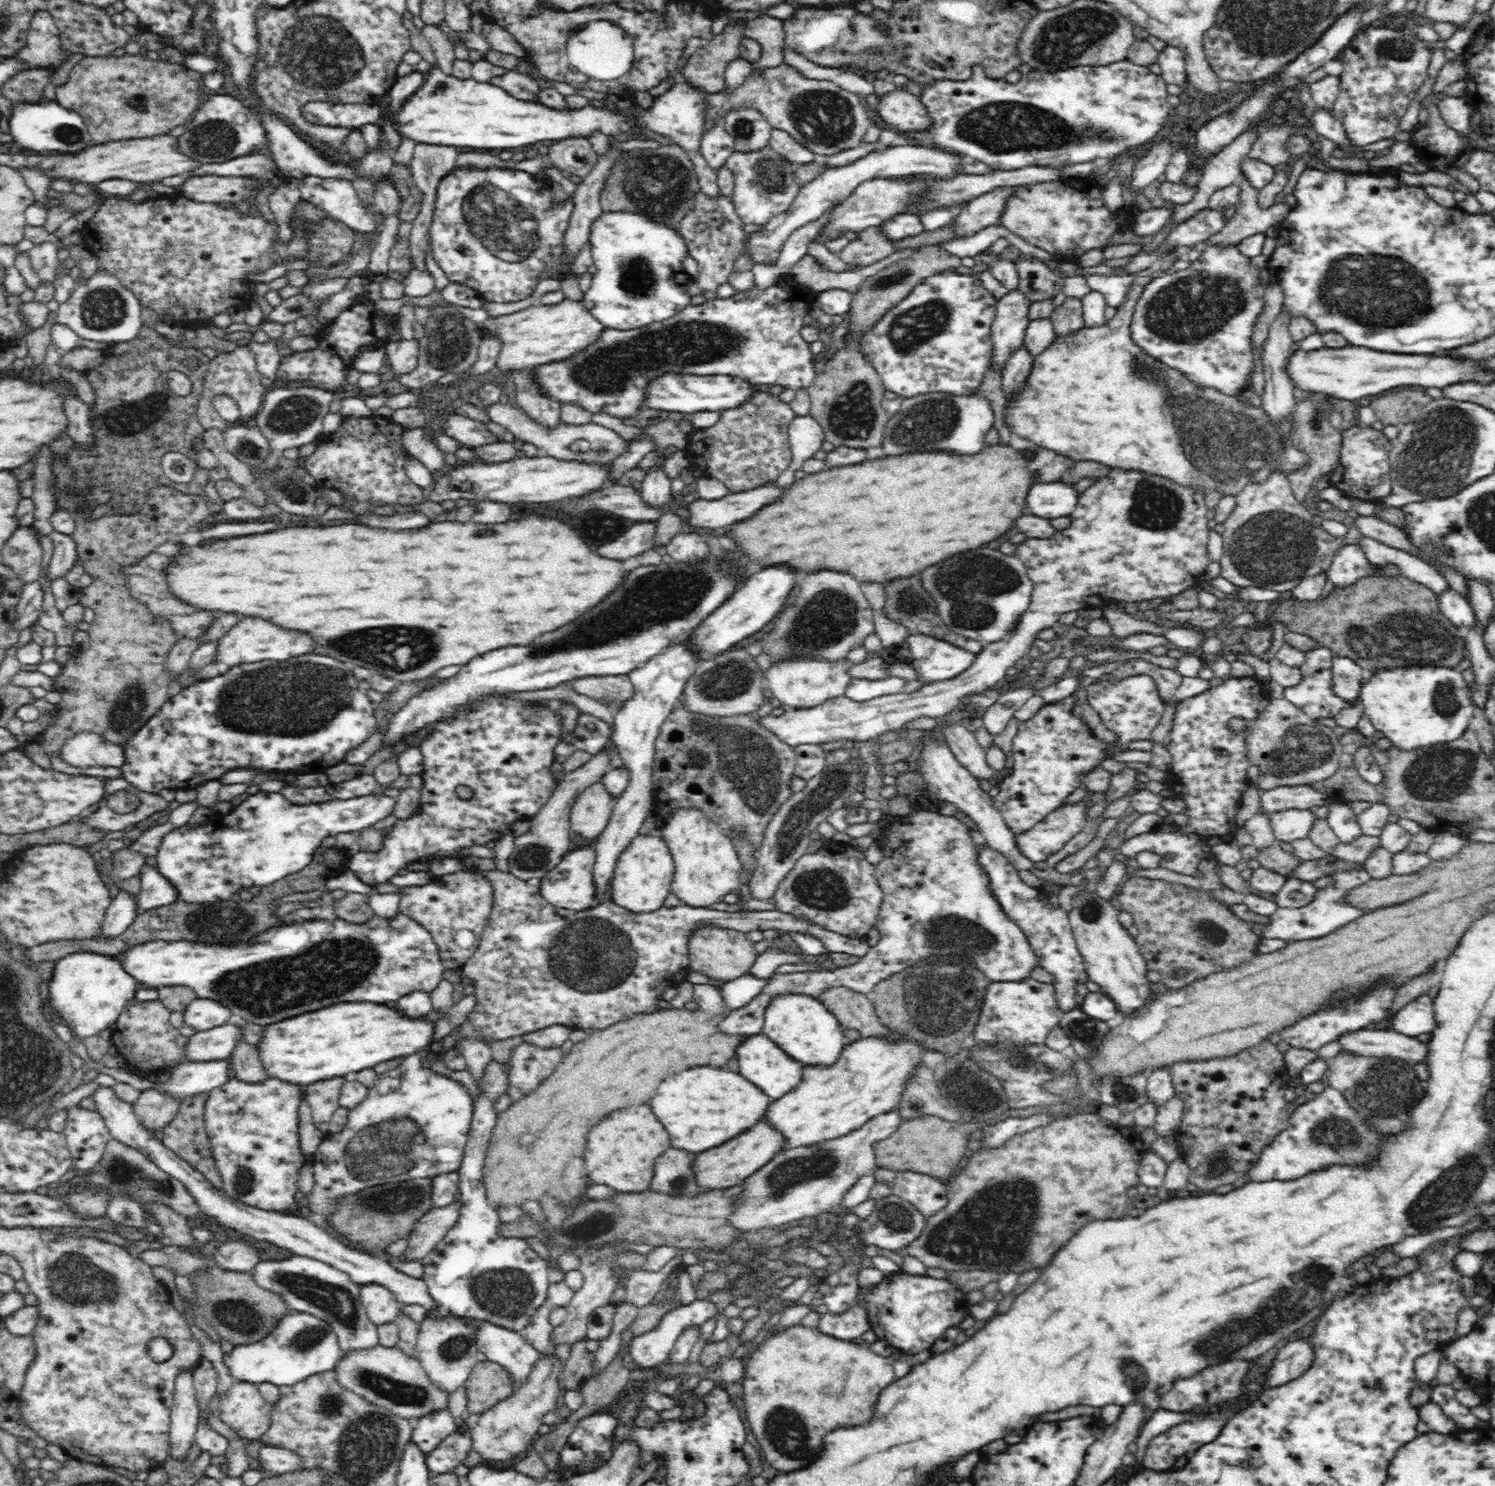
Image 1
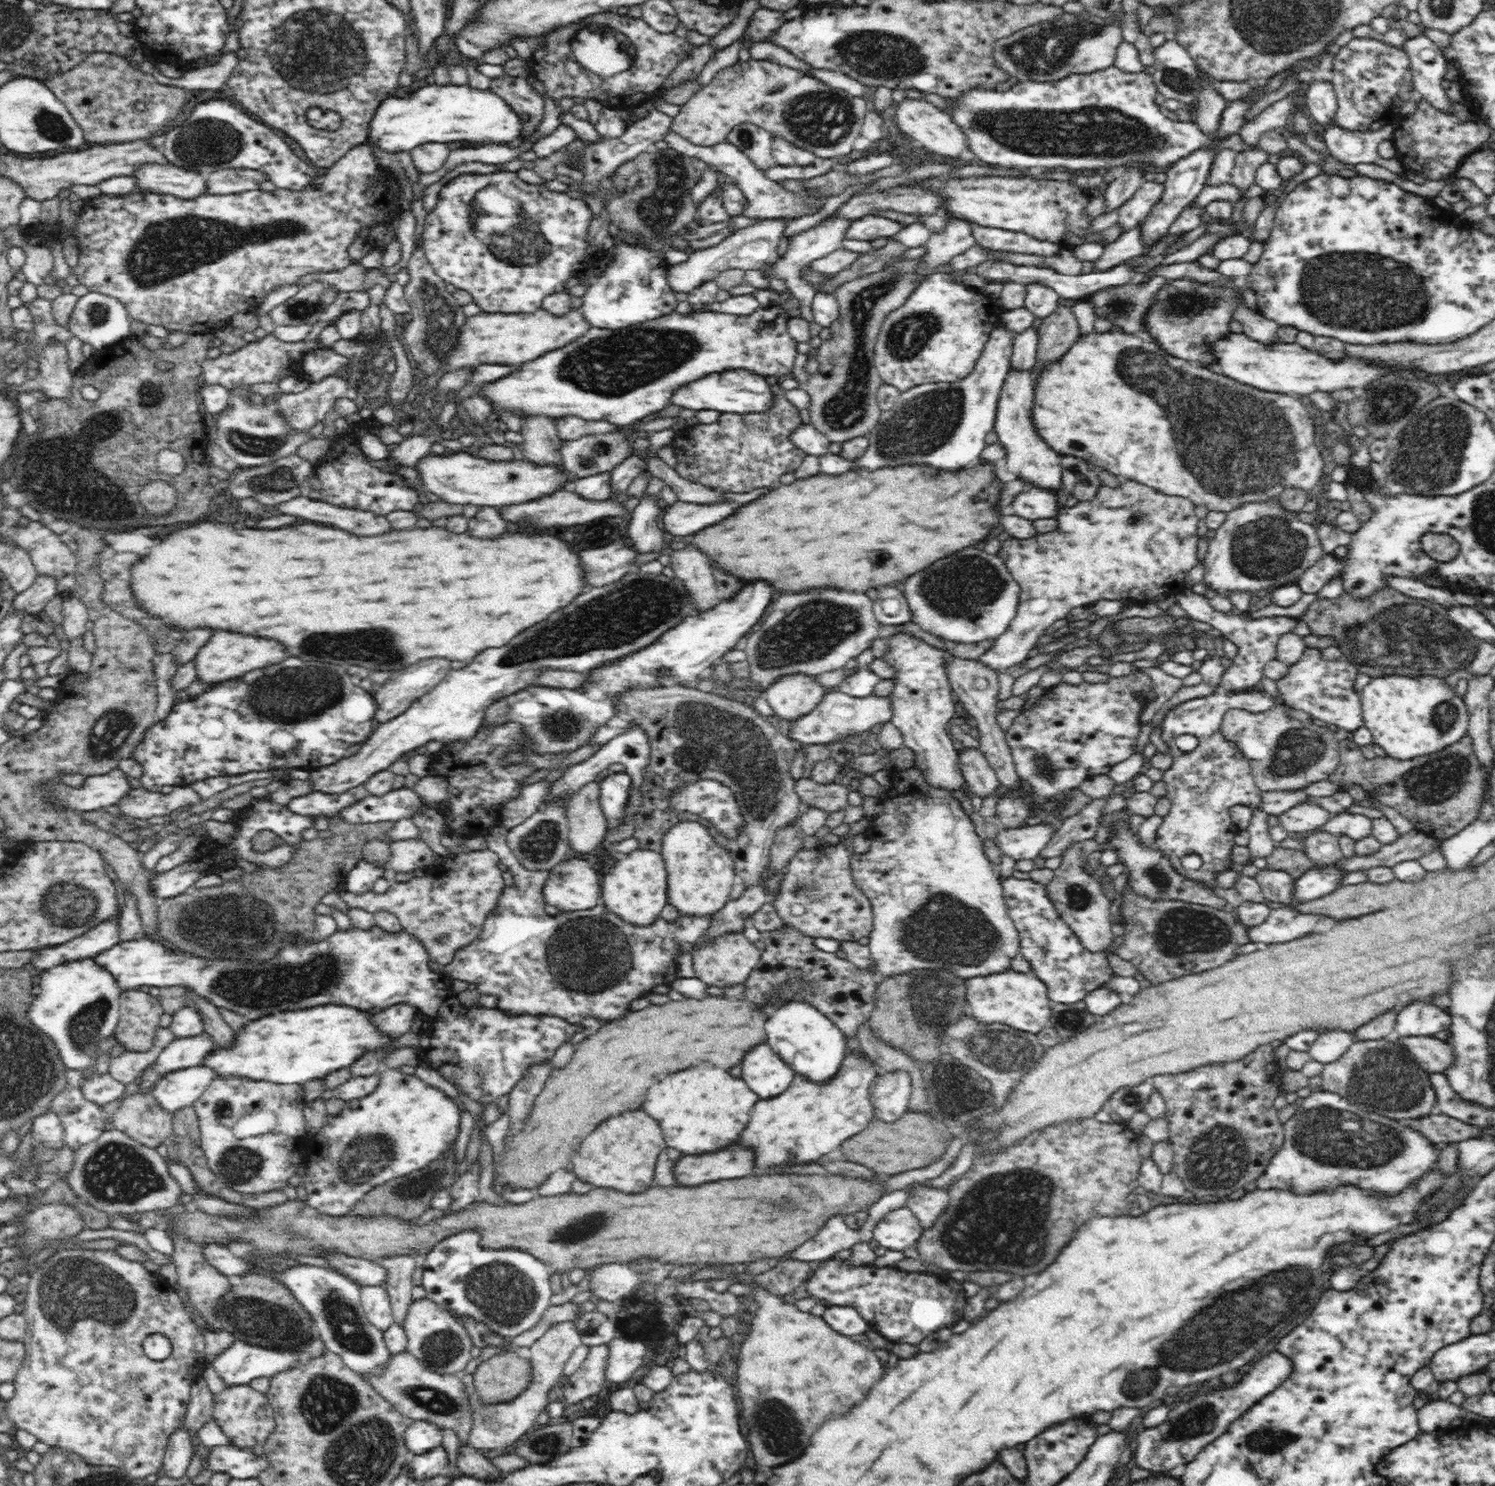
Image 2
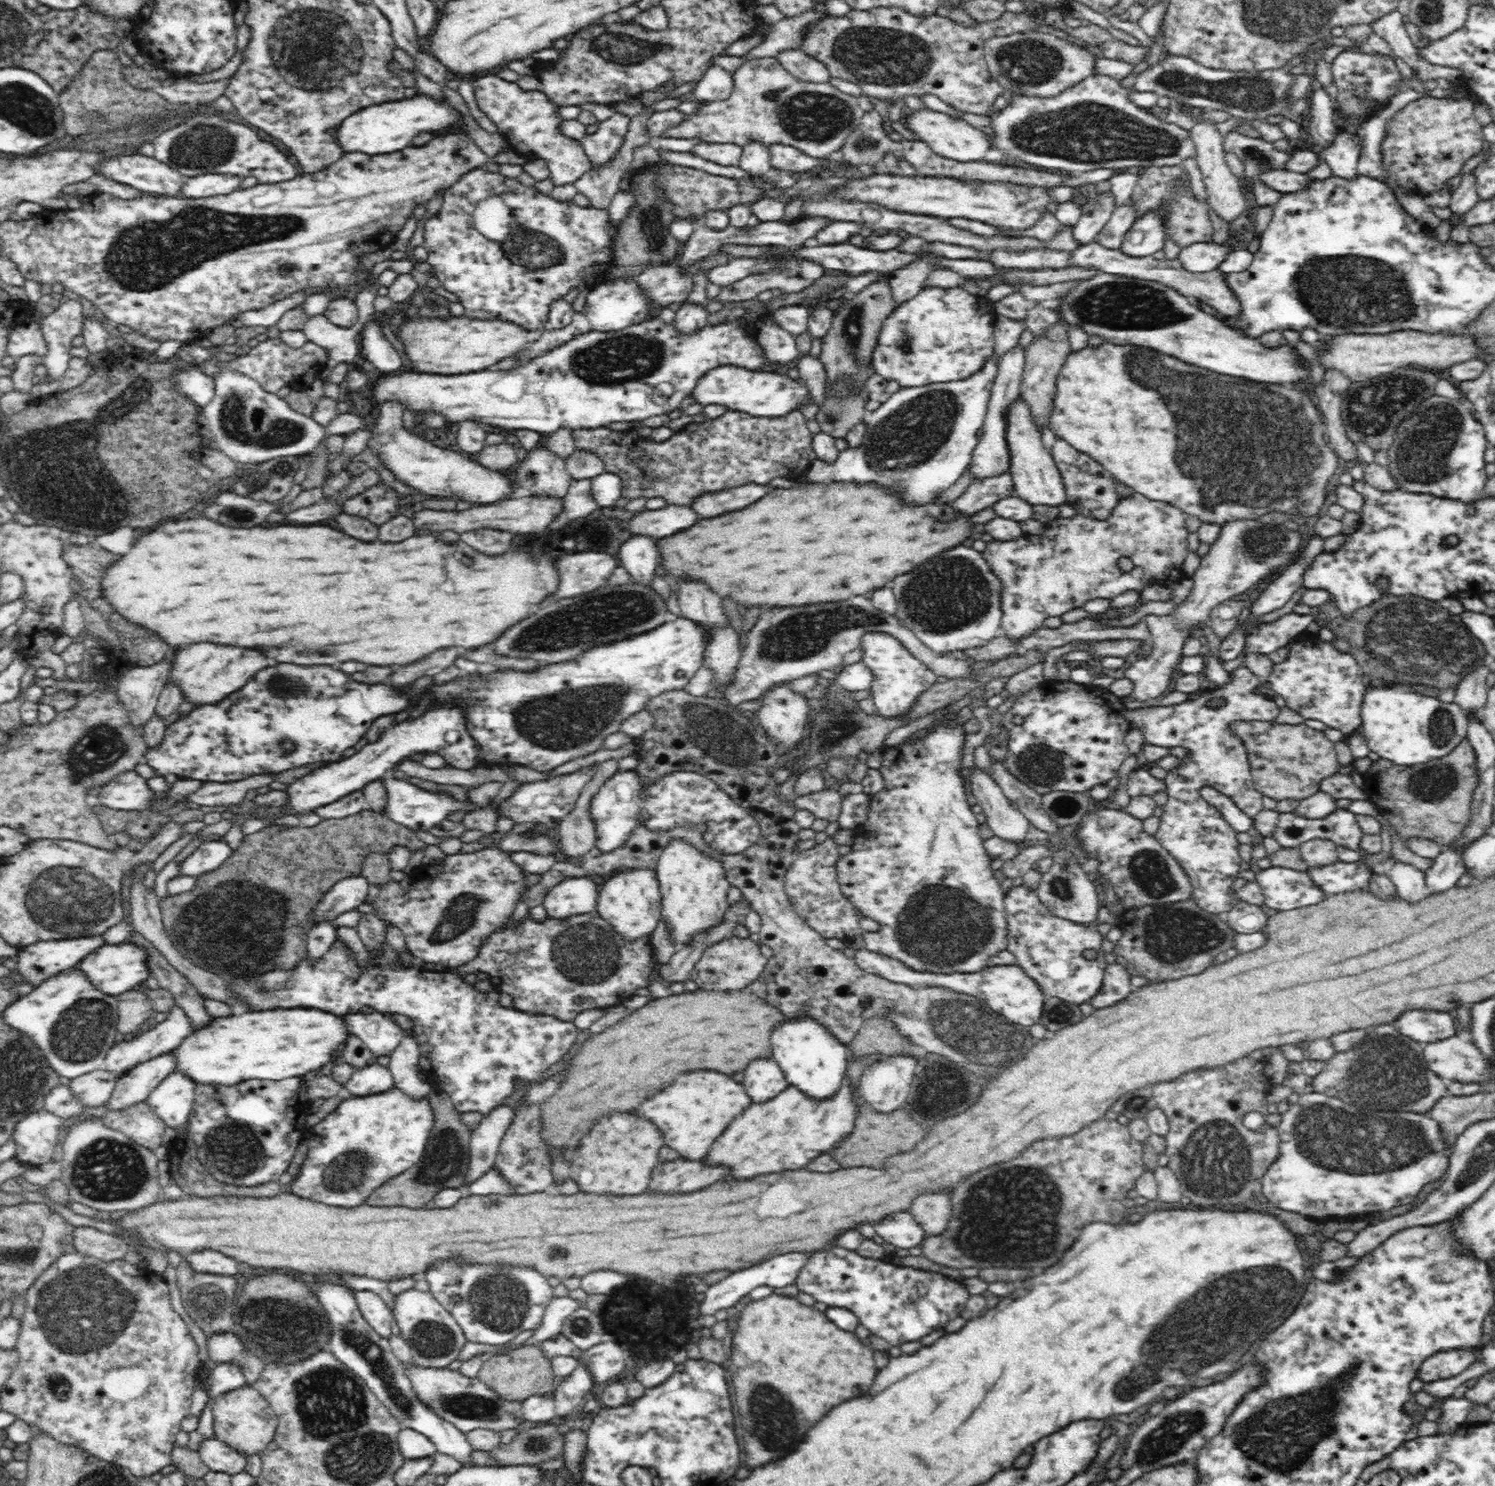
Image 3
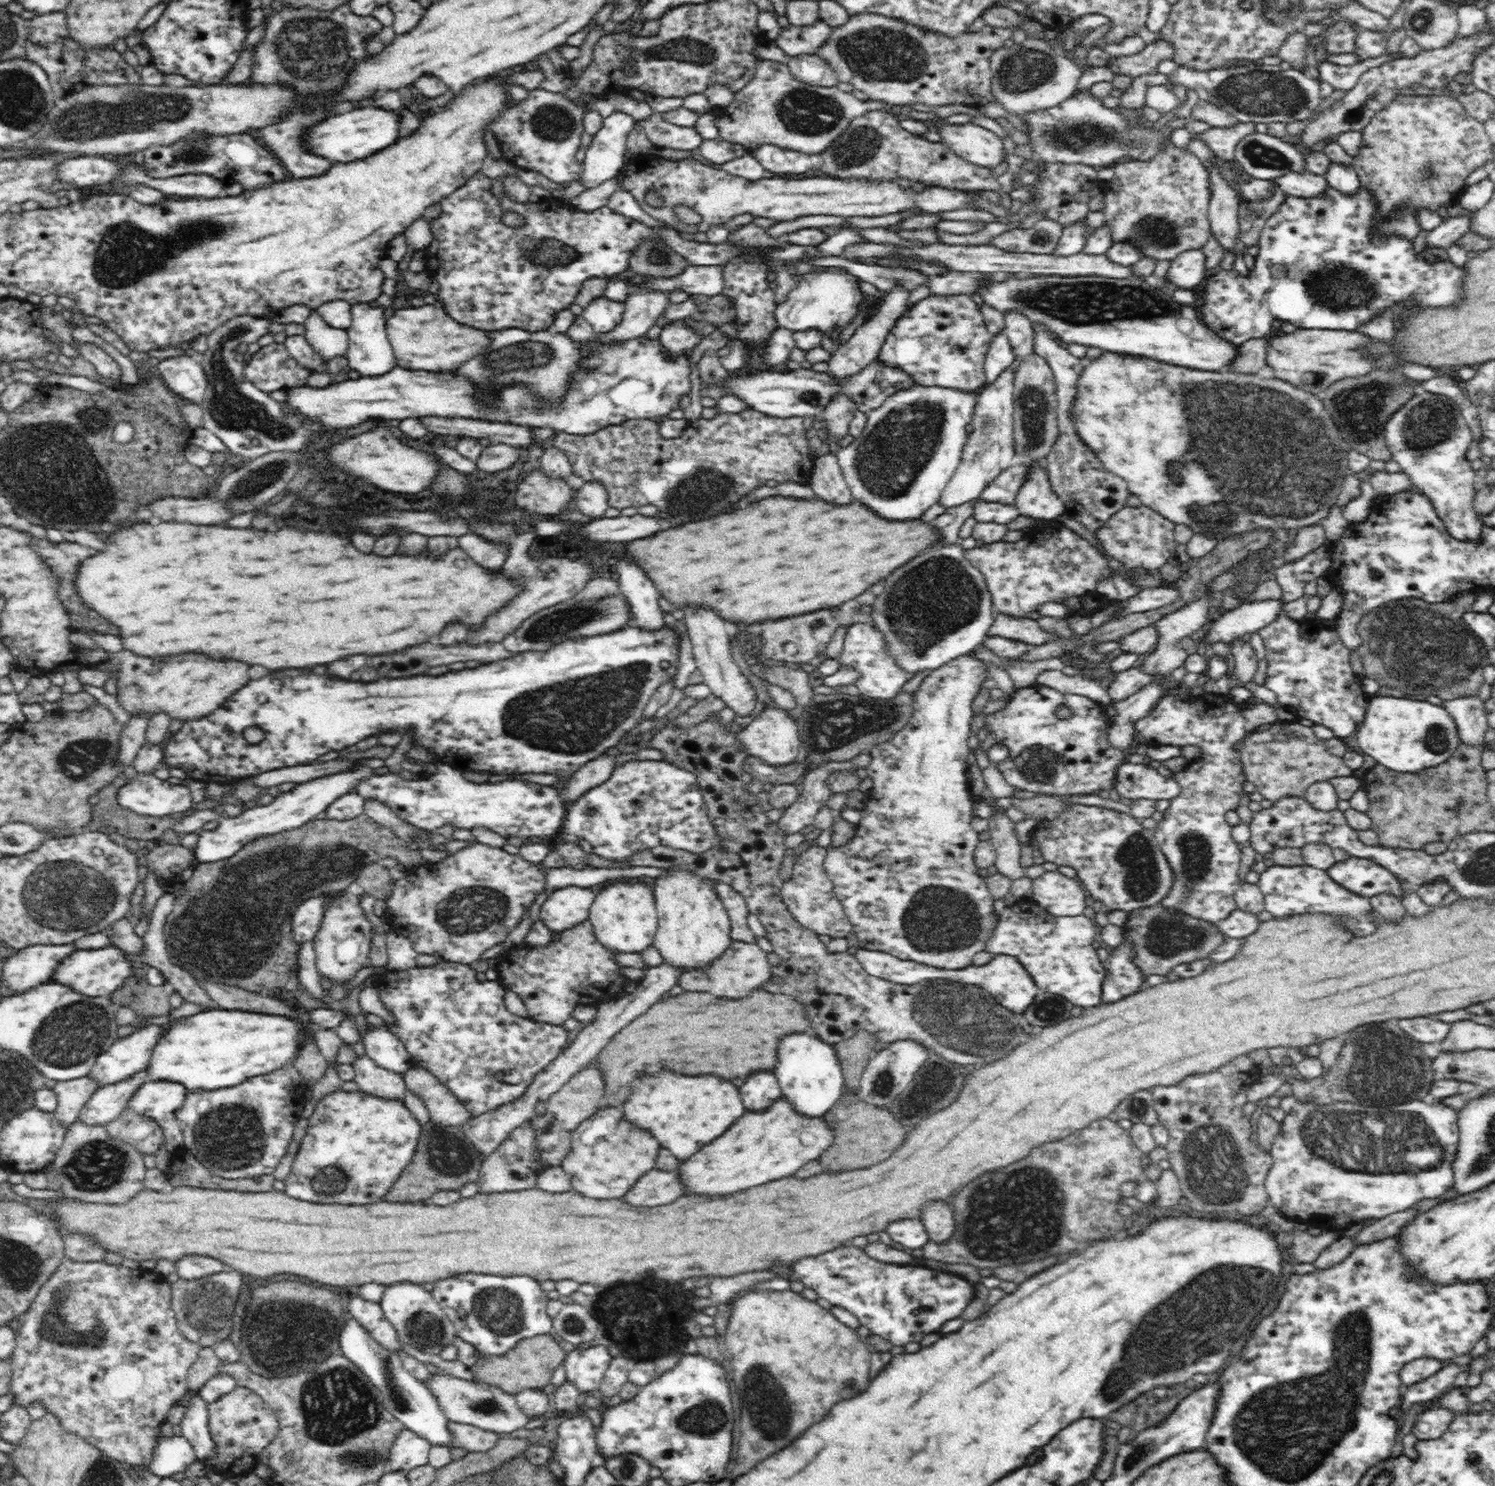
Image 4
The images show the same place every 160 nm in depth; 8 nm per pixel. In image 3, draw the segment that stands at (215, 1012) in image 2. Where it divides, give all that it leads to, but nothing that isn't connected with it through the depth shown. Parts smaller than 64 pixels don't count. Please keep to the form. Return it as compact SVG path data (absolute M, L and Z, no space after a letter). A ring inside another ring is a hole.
M134 930L126 942L145 948L149 954L149 971L156 978L159 987L172 994L175 1004L184 1010L192 1027L198 1029L213 1020L204 1009L204 997L176 968L168 963L165 956L149 940Z

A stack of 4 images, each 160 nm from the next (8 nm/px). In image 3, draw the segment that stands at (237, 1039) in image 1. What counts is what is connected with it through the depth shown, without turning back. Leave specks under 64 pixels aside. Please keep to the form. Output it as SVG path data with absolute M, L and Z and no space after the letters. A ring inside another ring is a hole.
M166 1053L137 1064L116 1080L110 1099L102 1104L105 1112L122 1110L146 1101L150 1092L177 1068L176 1055Z

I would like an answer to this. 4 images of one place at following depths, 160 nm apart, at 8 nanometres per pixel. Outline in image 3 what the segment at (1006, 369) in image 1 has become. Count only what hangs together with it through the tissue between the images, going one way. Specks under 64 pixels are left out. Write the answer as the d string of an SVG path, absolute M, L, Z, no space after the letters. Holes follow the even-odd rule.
M1018 398L1007 410L1006 440L1010 451L1010 474L1013 479L1015 496L1033 506L1060 507L1066 504L1067 494L1053 455L1046 452L1042 442L1041 428L1030 414L1029 405Z

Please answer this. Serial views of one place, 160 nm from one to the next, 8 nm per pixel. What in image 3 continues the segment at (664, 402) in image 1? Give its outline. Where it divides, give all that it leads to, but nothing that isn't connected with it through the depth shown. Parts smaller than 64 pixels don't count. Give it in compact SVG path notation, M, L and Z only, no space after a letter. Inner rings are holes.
M724 365L710 369L696 383L692 396L700 404L722 404L730 410L752 414L752 417L781 417L812 403L810 390L801 379L792 379L771 371L754 371L737 366Z

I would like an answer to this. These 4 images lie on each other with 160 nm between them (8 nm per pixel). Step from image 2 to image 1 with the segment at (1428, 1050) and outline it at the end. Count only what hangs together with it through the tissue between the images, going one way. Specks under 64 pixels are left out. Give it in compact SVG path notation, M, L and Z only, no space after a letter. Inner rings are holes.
M1358 1030L1339 1037L1342 1048L1362 1056L1392 1056L1408 1064L1427 1062L1426 1043L1394 1030Z

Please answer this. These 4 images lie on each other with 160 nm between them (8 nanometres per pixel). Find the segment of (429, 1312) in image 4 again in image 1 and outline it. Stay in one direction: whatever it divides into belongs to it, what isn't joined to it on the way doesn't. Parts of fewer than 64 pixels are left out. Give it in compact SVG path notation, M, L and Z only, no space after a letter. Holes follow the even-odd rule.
M427 1315L418 1322L418 1338L414 1351L436 1388L452 1393L468 1380L470 1372L478 1362L476 1354L479 1350L474 1336L470 1331L469 1322L462 1322L461 1318L452 1320L448 1316L444 1320L435 1320L434 1316Z

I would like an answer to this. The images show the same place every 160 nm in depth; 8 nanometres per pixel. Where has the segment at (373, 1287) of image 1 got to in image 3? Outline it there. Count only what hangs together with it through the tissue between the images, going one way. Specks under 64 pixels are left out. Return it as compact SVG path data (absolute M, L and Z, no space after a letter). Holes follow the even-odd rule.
M370 1290L354 1291L354 1298L357 1299L358 1309L361 1310L362 1316L368 1321L368 1324L382 1338L389 1339L392 1334L392 1313L386 1302L378 1294Z

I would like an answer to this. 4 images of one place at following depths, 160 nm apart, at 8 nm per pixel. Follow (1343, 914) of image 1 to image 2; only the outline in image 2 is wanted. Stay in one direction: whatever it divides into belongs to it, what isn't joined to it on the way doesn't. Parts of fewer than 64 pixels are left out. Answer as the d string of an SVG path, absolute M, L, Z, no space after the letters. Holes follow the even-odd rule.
M1288 907L1272 909L1268 918L1258 926L1248 928L1250 942L1260 947L1290 942L1308 932L1316 932L1316 928L1324 922L1332 922L1326 915L1302 914Z

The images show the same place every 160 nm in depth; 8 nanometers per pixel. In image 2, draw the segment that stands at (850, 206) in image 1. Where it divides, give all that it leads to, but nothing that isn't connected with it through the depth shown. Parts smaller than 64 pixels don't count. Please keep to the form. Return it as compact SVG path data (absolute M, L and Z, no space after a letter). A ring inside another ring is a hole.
M834 217L833 219L822 221L819 225L811 227L806 231L789 237L787 250L784 254L778 256L776 262L766 264L764 268L759 268L764 278L784 281L786 288L799 300L800 315L810 323L812 323L812 309L810 309L810 306L812 306L812 300L817 291L810 283L799 280L801 272L810 261L816 258L822 258L830 254L830 252L842 248L842 240L845 238L845 233L848 232L848 228L852 222L840 217Z

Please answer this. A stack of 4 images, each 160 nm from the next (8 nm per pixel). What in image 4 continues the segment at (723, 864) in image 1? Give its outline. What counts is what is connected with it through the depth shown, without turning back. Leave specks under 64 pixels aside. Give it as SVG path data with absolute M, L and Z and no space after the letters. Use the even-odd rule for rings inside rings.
M667 868L656 879L653 889L658 928L652 945L662 956L662 964L684 972L709 967L719 955L725 954L733 939L731 922L718 898L717 885L705 877L674 868Z

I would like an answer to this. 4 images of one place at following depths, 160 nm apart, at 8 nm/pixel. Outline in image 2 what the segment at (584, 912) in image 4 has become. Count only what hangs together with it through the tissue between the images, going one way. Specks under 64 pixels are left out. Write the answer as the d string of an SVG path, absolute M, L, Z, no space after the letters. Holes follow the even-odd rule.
M568 859L551 868L543 895L552 912L588 910L600 904L600 878L586 860Z

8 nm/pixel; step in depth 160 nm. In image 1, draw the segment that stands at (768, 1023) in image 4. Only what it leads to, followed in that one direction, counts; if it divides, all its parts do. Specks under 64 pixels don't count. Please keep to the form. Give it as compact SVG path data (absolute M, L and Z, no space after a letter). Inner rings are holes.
M684 1008L676 1012L658 1010L654 1014L638 1014L626 1022L608 1026L606 1030L589 1030L588 1034L592 1034L584 1042L573 1044L570 1053L563 1055L562 1062L534 1094L522 1097L497 1116L484 1164L484 1186L490 1206L494 1206L494 1210L506 1210L506 1206L518 1206L518 1210L522 1210L524 1200L540 1202L544 1196L550 1196L550 1192L566 1198L566 1202L574 1202L574 1198L582 1202L582 1194L586 1194L586 1186L590 1186L586 1166L582 1164L588 1130L614 1110L634 1106L634 1102L650 1102L654 1090L658 1090L658 1082L670 1078L670 1074L678 1074L696 1064L722 1066L726 1060L734 1058L736 1048L746 1036L728 1036L720 1032L718 1022L726 1016L728 1010L718 1016L706 1016L702 1010Z

